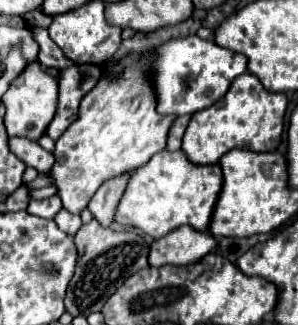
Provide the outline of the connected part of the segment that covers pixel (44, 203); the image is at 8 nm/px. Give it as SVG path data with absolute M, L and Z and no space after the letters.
M58 196L46 198L46 200L32 200L28 204L28 214L40 216L40 218L54 218L58 212L62 210L62 202L58 200Z

